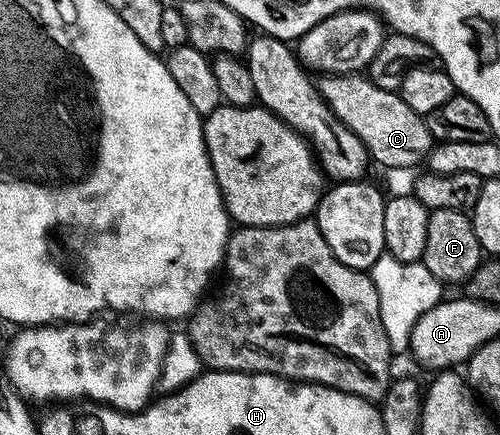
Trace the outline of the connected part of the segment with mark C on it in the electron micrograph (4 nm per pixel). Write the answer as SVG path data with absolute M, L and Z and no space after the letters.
M366 74L329 75L318 80L317 86L329 109L354 133L365 145L368 156L383 167L415 167L431 154L433 140L427 128L426 118L418 115L394 91L386 91L376 85Z

